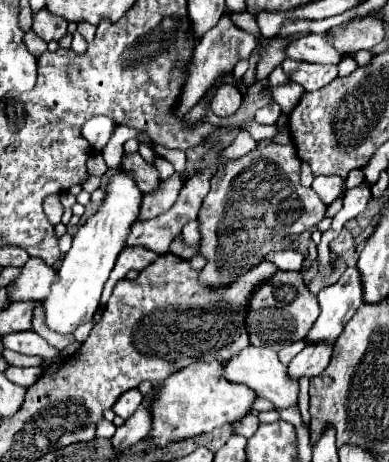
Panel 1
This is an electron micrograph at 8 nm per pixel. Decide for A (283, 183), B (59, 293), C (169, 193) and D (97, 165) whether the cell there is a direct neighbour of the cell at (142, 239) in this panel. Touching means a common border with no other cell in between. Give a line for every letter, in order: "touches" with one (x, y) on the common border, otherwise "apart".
A: touches (209, 185)
B: touches (129, 232)
C: touches (167, 210)
D: apart

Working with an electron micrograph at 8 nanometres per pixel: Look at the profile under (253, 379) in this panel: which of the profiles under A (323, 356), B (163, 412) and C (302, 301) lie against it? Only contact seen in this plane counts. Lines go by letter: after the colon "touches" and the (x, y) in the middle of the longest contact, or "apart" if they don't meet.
A: touches (290, 375)
B: touches (237, 382)
C: touches (264, 346)

